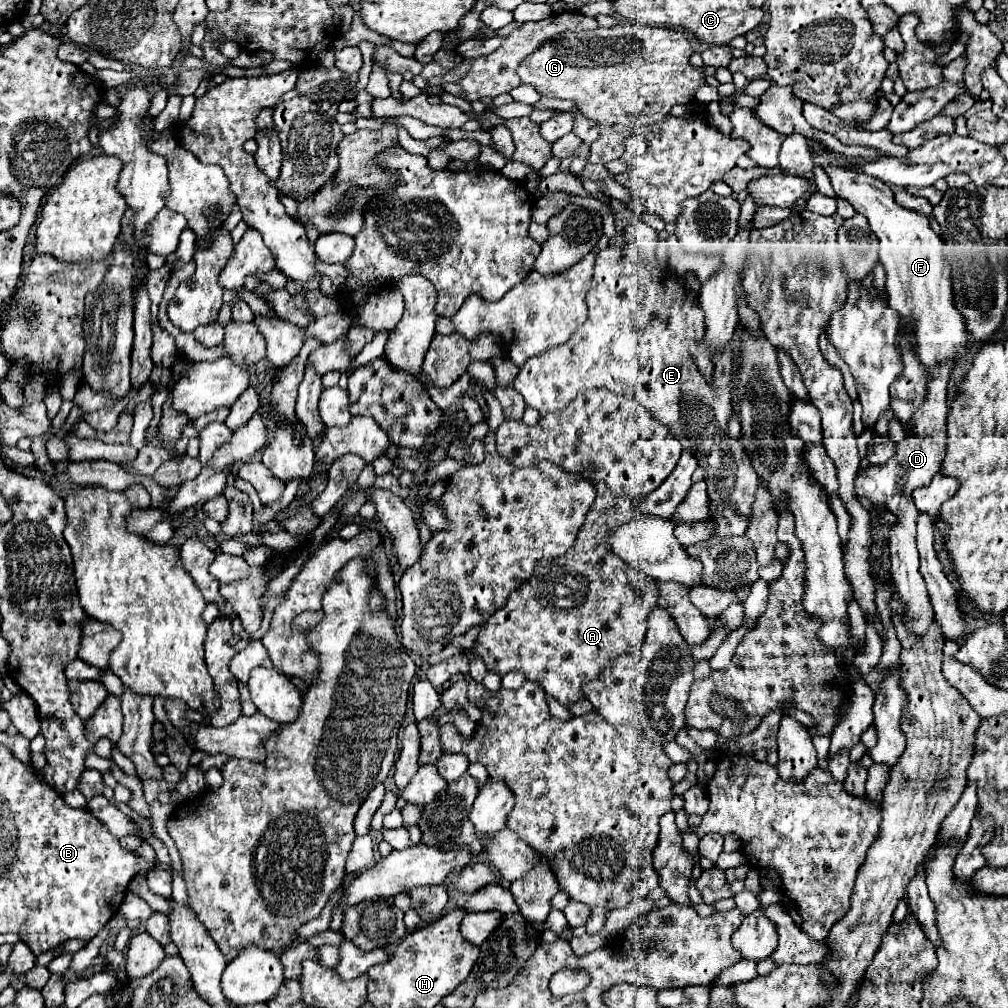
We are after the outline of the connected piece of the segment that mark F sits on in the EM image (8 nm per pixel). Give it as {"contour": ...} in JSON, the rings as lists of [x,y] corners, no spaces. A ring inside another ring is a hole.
{"contour":[[[812,152],[814,162],[824,168],[838,198],[850,202],[858,214],[864,214],[872,232],[880,240],[880,262],[886,270],[888,306],[902,318],[902,328],[914,326],[916,354],[928,372],[936,370],[944,360],[958,360],[966,354],[966,326],[962,314],[954,306],[950,264],[944,258],[940,236],[930,228],[930,220],[918,212],[906,210],[894,202],[892,190],[878,178],[842,164],[832,164]]]}

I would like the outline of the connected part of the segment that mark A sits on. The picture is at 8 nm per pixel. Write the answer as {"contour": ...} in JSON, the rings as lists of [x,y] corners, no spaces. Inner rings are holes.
{"contour":[[[602,482],[596,484],[596,500],[590,506],[584,524],[578,530],[578,536],[570,550],[552,562],[552,566],[536,566],[528,582],[514,590],[504,608],[496,610],[482,626],[474,642],[472,652],[486,664],[488,672],[500,676],[522,670],[526,680],[532,680],[544,688],[546,694],[554,696],[562,706],[584,698],[582,684],[596,680],[600,672],[620,654],[630,652],[636,646],[642,646],[648,630],[648,614],[656,608],[658,586],[656,580],[644,576],[634,566],[626,566],[618,556],[610,554],[606,548],[606,536],[620,524],[632,520],[638,514],[638,506],[630,498],[618,498]]]}

